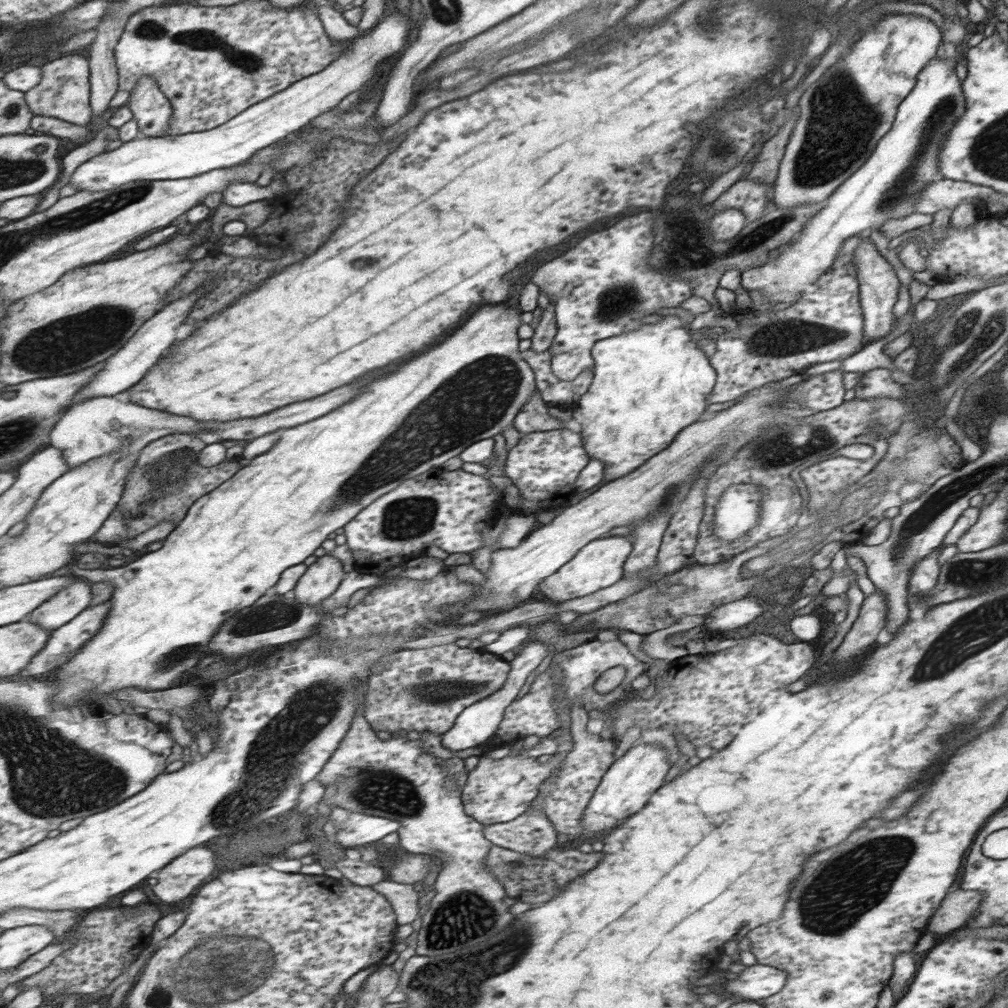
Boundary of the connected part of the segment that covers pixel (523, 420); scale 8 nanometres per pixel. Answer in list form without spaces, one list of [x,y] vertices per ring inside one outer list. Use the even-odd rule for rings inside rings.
[[[533,392],[529,402],[520,408],[513,427],[515,427],[521,435],[560,428],[561,422],[555,420],[553,416],[547,413],[547,405],[548,404],[541,400],[538,392]]]

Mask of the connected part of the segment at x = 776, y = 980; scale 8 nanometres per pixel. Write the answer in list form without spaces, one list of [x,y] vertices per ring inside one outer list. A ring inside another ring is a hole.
[[[753,964],[743,968],[735,980],[727,980],[723,990],[741,1000],[768,999],[783,990],[787,980],[788,974],[781,969]]]

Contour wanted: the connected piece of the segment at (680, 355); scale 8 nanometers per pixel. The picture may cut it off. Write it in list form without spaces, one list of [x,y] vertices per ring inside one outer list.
[[[665,315],[636,331],[601,339],[592,347],[592,359],[595,361],[591,367],[592,383],[580,398],[579,406],[571,412],[572,418],[581,426],[583,448],[593,460],[603,460],[605,468],[601,482],[633,472],[653,454],[665,451],[685,427],[703,418],[703,410],[707,408],[705,399],[715,385],[715,372],[703,352],[689,340],[687,330],[683,328],[683,318]]]

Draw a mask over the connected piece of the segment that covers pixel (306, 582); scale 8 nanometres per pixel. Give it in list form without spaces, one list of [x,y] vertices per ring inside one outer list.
[[[327,554],[317,559],[300,578],[295,593],[297,602],[305,606],[321,607],[323,600],[327,600],[342,583],[343,564]]]

